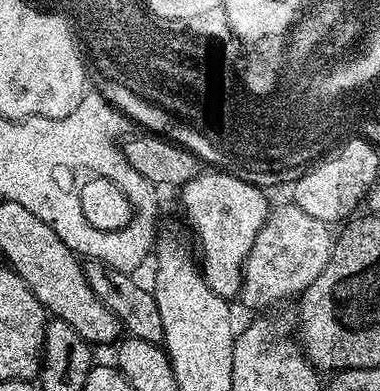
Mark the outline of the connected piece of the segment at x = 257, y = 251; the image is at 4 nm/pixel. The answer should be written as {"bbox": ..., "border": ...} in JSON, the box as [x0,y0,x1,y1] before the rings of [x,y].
{"bbox":[239,205,335,312],"border":[[[274,205],[263,228],[259,228],[259,236],[255,236],[255,244],[251,244],[251,252],[247,252],[239,302],[249,310],[257,310],[253,312],[261,312],[264,306],[273,306],[292,294],[300,296],[323,272],[331,256],[335,234],[329,230],[330,223],[307,216],[298,206]]]}

